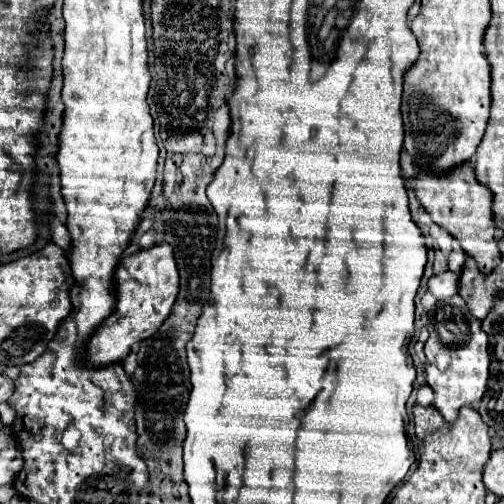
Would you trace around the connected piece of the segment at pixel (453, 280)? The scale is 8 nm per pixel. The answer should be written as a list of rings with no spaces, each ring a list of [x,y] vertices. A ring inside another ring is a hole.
[[[444,271],[440,275],[432,275],[428,279],[428,291],[436,299],[450,299],[458,293],[458,275],[452,271]]]

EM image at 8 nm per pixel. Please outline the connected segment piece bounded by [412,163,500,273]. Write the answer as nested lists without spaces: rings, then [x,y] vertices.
[[[470,163],[452,169],[450,173],[444,175],[432,175],[432,173],[416,173],[412,179],[414,193],[424,207],[426,213],[430,213],[432,221],[446,229],[452,237],[460,241],[462,251],[472,257],[480,269],[480,273],[492,273],[496,265],[500,263],[500,251],[496,243],[496,225],[492,217],[492,193],[484,187],[478,185],[474,177],[474,169]]]

